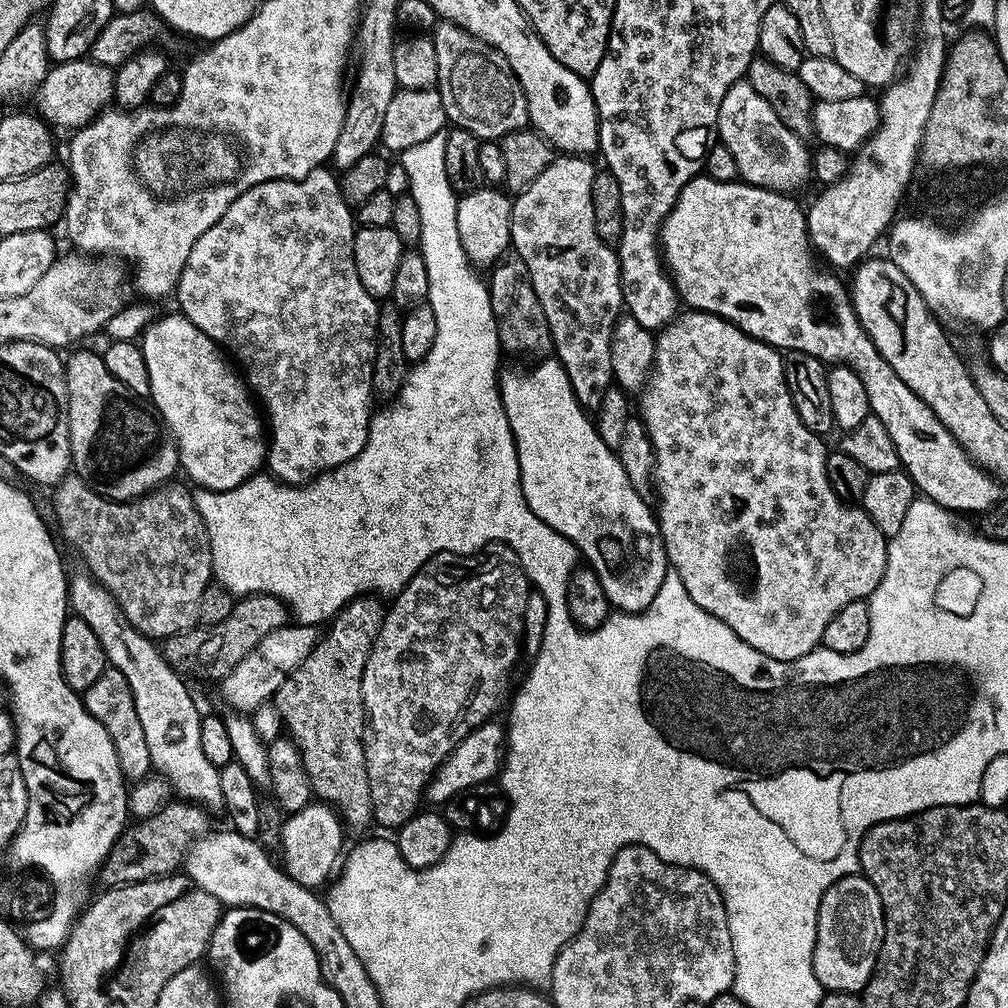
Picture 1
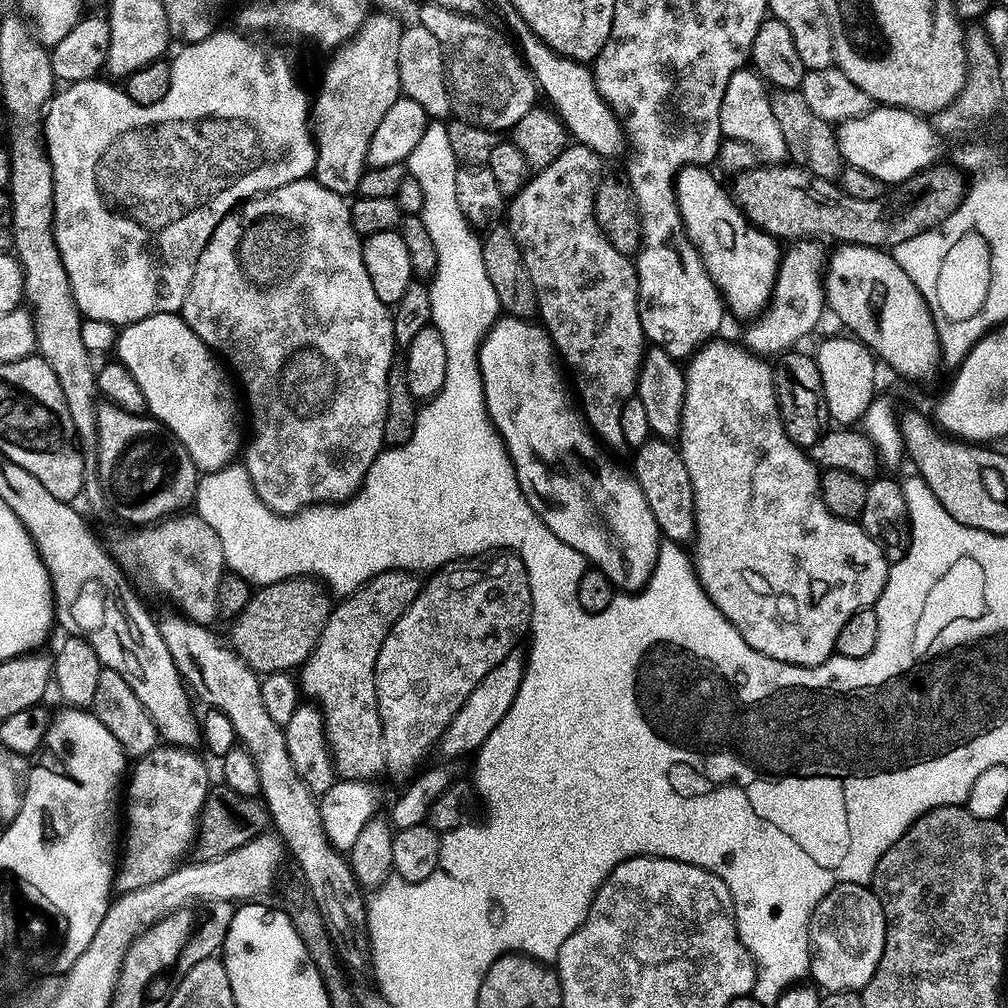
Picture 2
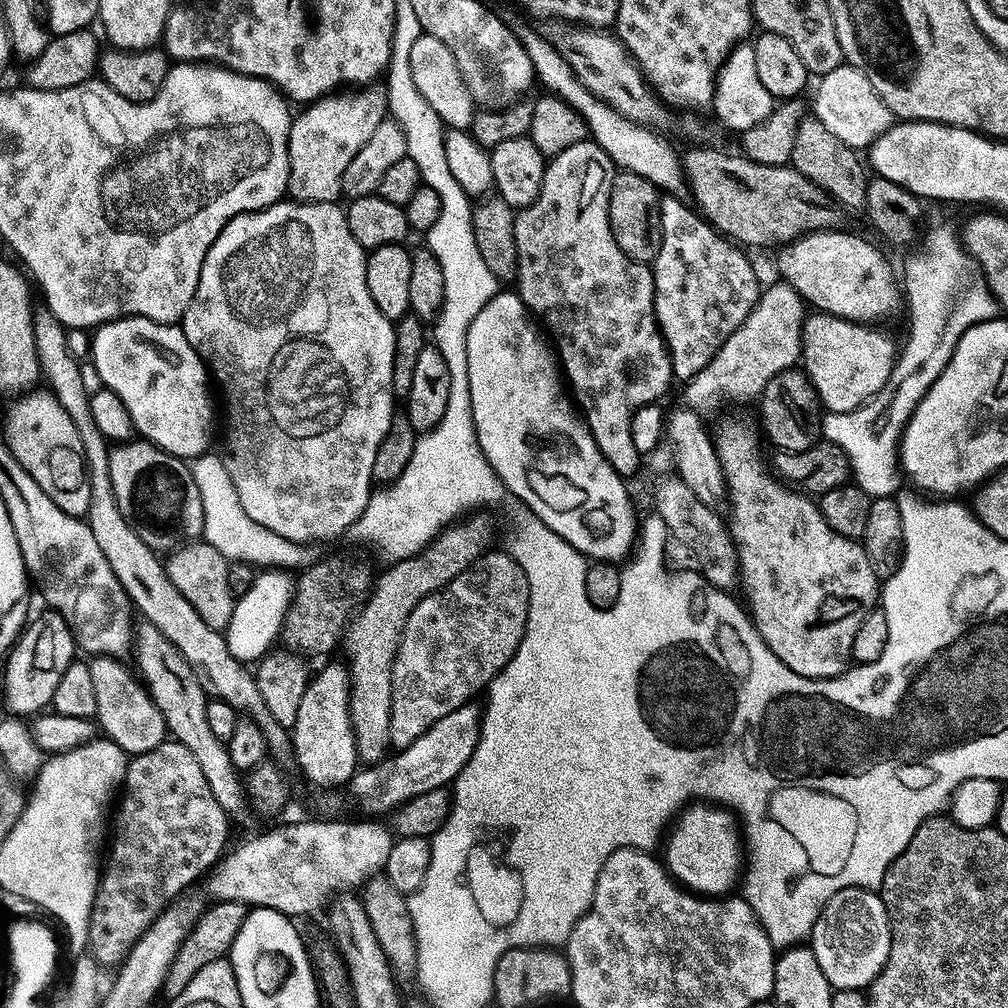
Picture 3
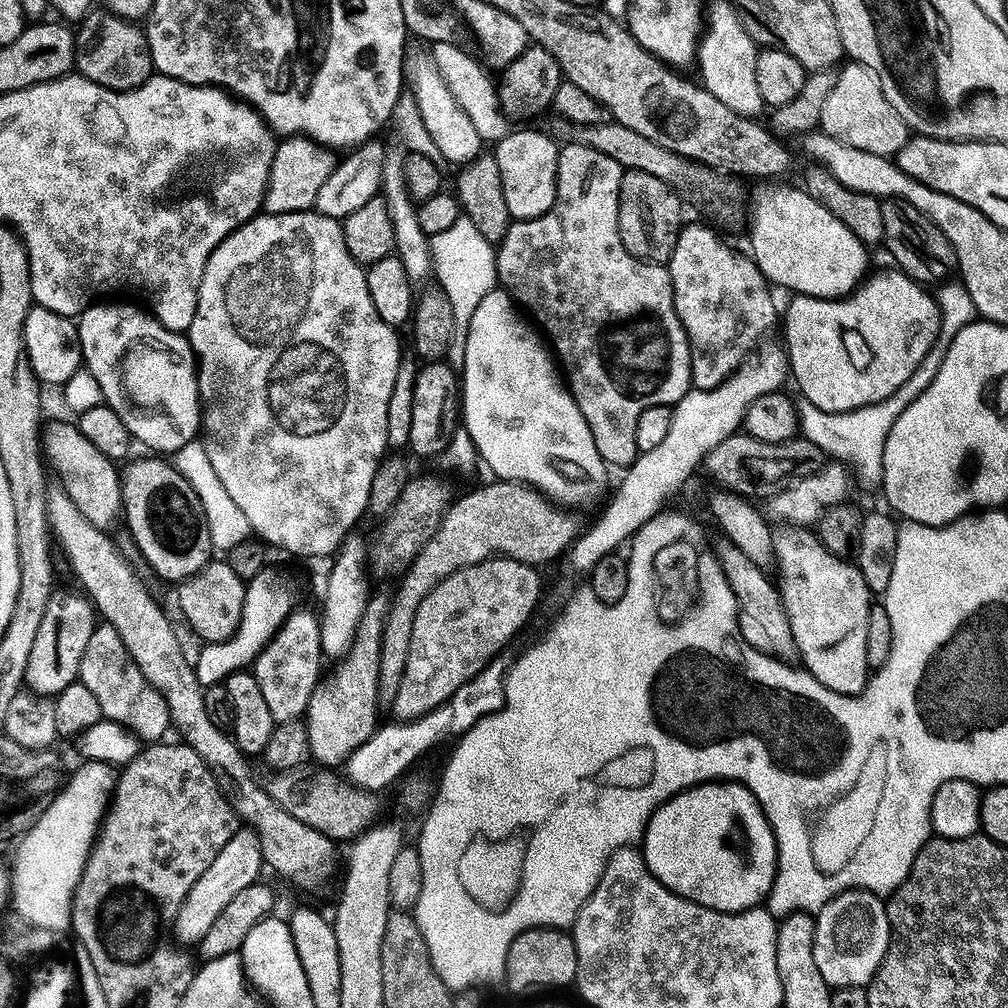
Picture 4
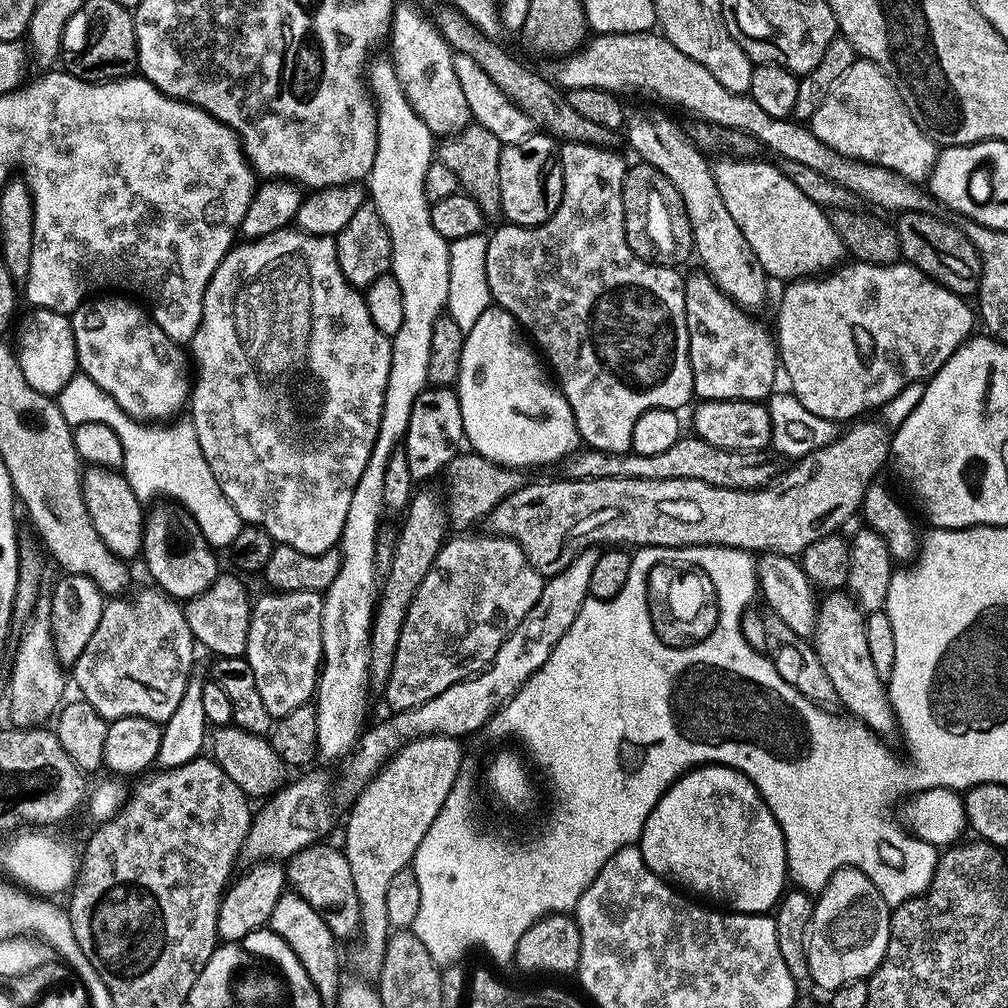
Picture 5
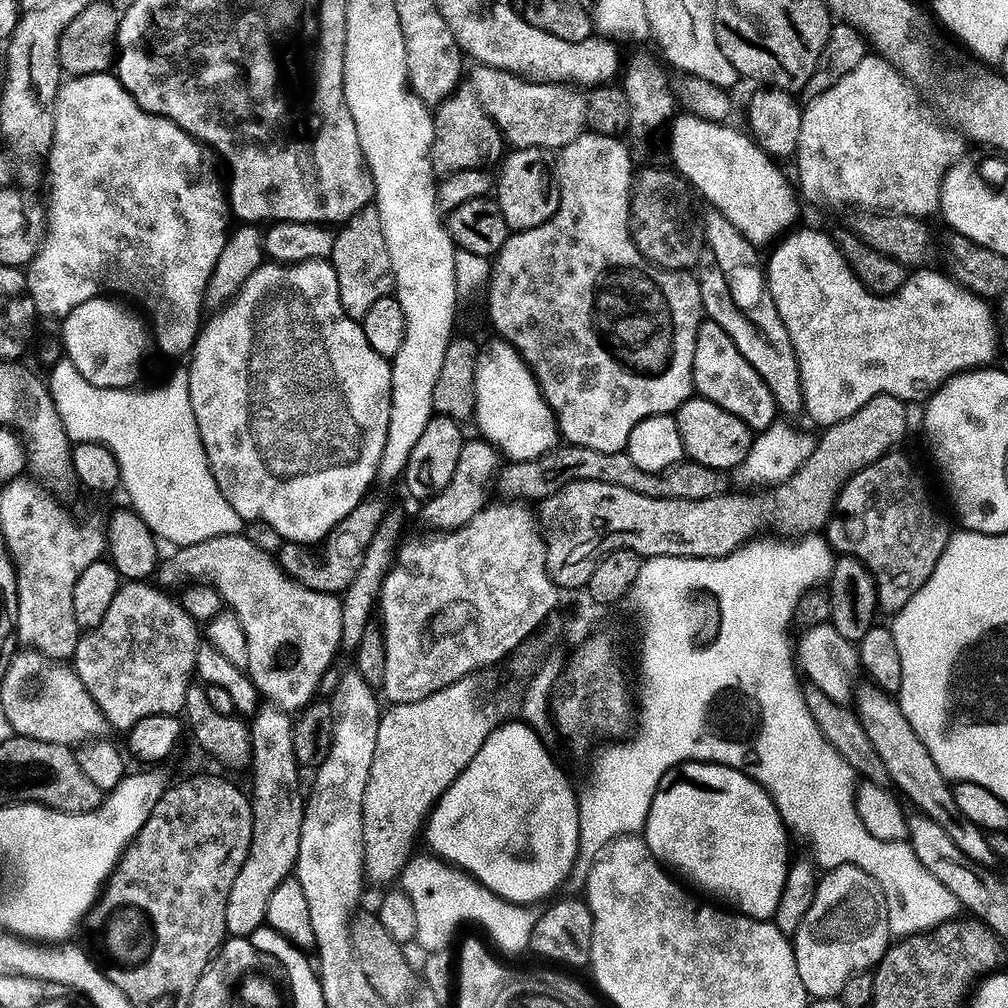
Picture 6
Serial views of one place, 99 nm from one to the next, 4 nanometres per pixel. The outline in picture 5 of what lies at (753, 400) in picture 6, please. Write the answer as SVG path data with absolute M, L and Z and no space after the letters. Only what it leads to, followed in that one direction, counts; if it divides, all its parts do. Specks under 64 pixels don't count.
M707 274L699 275L684 280L693 393L700 400L767 401L777 387L778 349L773 337L767 336Z

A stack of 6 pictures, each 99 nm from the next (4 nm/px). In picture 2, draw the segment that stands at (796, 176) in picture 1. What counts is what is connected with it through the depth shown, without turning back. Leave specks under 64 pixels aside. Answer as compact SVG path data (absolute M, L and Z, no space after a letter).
M743 68L731 76L722 98L722 106L719 107L719 124L721 133L727 139L751 145L753 151L758 156L760 154L763 163L774 165L787 159L788 147L778 120L774 117L767 85L753 69Z

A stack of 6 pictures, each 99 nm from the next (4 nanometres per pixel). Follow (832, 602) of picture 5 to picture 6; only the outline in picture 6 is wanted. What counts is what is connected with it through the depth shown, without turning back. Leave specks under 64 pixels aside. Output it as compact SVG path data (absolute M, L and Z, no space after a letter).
M864 682L861 688L859 685L855 689L854 711L862 727L865 728L866 737L870 738L870 742L882 758L893 785L897 789L900 787L899 795L905 801L910 800L918 807L915 809L933 819L938 826L942 826L956 846L972 861L985 868L993 867L992 864L996 864L998 859L989 845L984 829L970 822L970 818L966 818L966 814L958 810L958 802L954 802L952 793L953 785L948 777L942 774L942 770L934 766L934 758L930 758L930 750L926 750L922 738L914 734L914 726L910 726L906 714L902 714L899 703L889 693L883 692L871 683Z

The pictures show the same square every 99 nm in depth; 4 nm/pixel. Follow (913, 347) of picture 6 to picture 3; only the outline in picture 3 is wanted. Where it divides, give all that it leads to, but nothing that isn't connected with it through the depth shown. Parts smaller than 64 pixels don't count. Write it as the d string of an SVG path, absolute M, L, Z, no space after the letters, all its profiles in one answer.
M813 311L805 319L802 368L828 412L852 412L878 395L886 386L897 357L898 344L876 326L844 320L829 312Z

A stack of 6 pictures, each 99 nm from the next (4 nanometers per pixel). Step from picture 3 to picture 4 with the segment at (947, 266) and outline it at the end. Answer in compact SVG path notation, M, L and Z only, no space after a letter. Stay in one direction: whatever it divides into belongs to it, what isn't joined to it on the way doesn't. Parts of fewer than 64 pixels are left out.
M945 283L937 291L937 304L940 308L940 332L937 336L935 346L928 352L923 362L919 364L918 370L914 372L889 398L877 404L871 404L865 408L855 408L849 412L827 412L818 410L803 398L797 399L794 404L794 411L798 421L798 432L803 439L814 442L831 459L840 462L851 462L856 466L859 474L856 474L857 481L866 486L876 487L883 481L882 452L885 449L886 438L889 436L890 426L898 422L898 416L906 410L906 406L921 396L927 386L937 376L938 370L945 358L945 350L950 342L956 337L958 330L971 323L975 317L975 308L969 292L961 283Z

